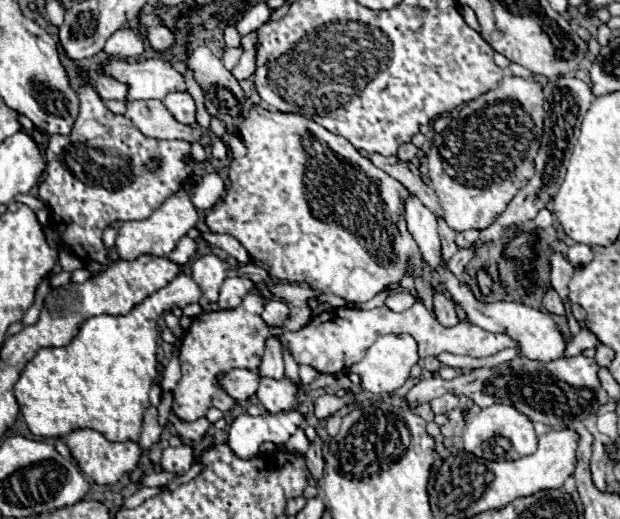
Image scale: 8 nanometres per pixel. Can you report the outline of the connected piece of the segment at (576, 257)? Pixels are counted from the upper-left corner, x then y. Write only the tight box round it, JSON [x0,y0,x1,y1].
[568,243,592,267]

